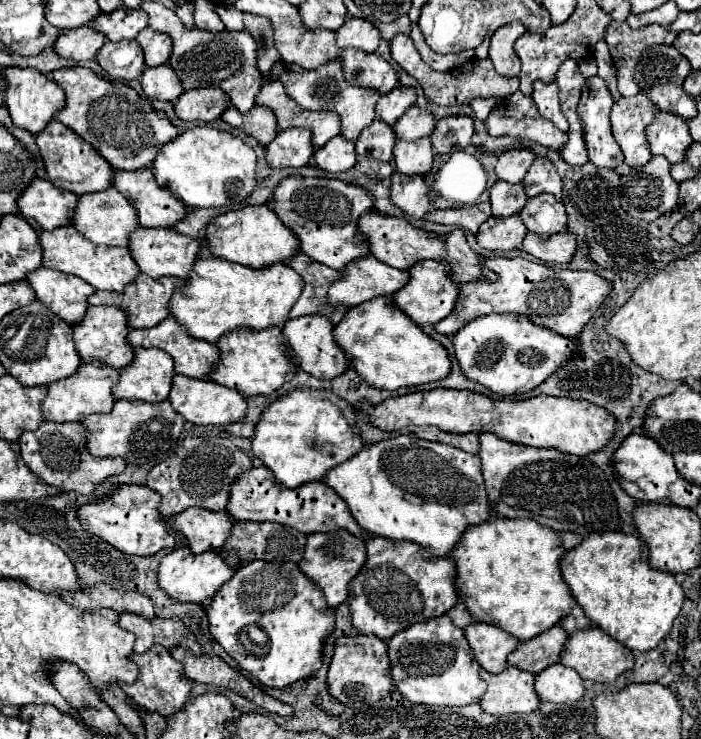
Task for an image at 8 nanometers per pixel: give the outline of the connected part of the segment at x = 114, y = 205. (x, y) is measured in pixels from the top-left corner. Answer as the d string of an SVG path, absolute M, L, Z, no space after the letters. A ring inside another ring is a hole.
M107 188L101 192L91 192L79 196L73 226L79 234L83 234L93 244L105 244L105 246L127 246L127 234L129 230L135 230L139 226L139 220L135 218L135 208L119 194L115 188Z

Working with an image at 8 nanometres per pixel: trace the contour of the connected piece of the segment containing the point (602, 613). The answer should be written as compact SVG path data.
M603 532L589 534L577 546L565 552L561 558L561 576L573 590L575 602L583 608L593 626L607 632L611 638L627 646L629 650L651 650L671 630L683 604L683 588L675 582L671 572L659 572L649 566L649 552L639 536L625 532Z

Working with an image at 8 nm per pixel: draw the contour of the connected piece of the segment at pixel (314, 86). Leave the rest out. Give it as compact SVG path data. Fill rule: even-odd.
M331 60L315 70L305 70L299 66L285 66L275 64L269 74L265 74L267 80L279 80L287 94L305 110L329 110L335 112L341 118L341 136L347 140L357 140L363 128L367 128L375 120L375 104L381 96L375 88L363 88L349 84L343 76L343 66L339 60Z

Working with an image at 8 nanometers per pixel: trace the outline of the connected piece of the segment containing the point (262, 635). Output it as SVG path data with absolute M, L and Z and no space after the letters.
M255 560L239 568L233 578L217 590L211 606L207 608L207 618L211 636L243 670L247 670L267 688L285 688L297 680L309 678L319 670L323 640L333 630L335 610L325 604L323 592L299 572L297 564Z

